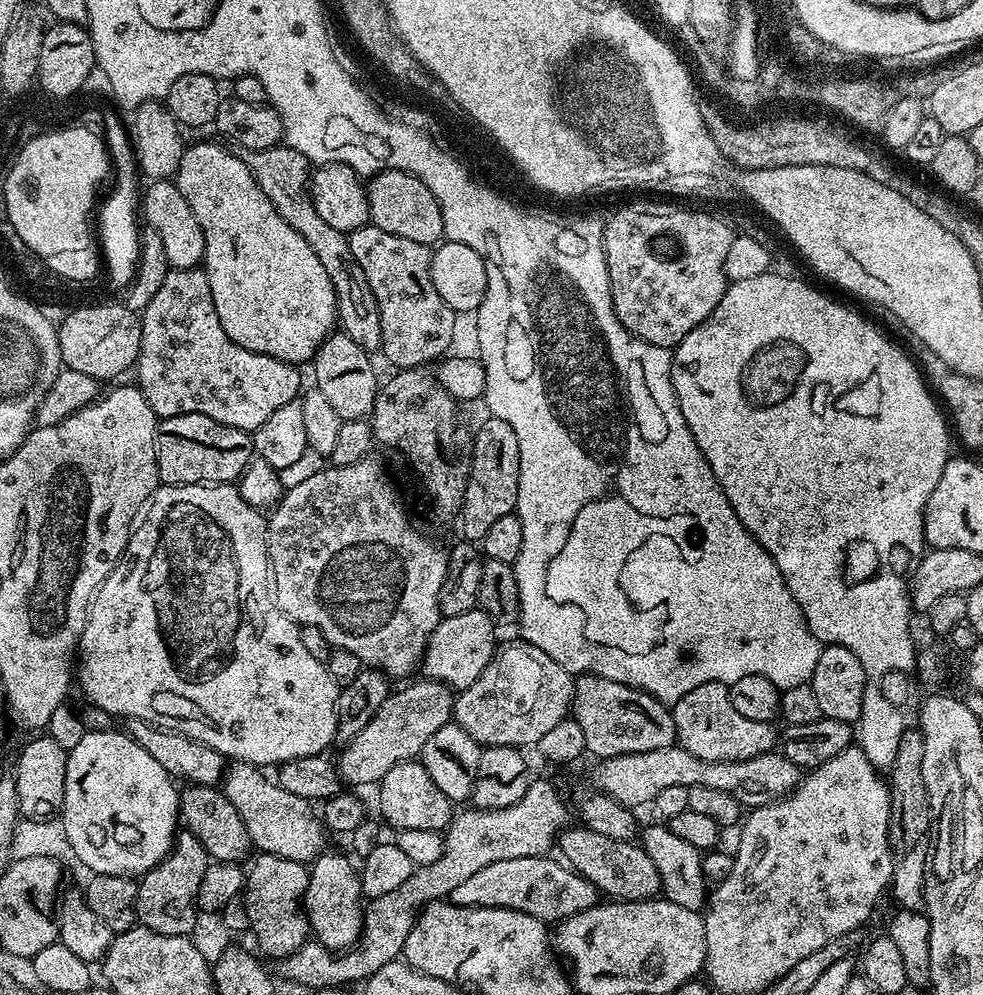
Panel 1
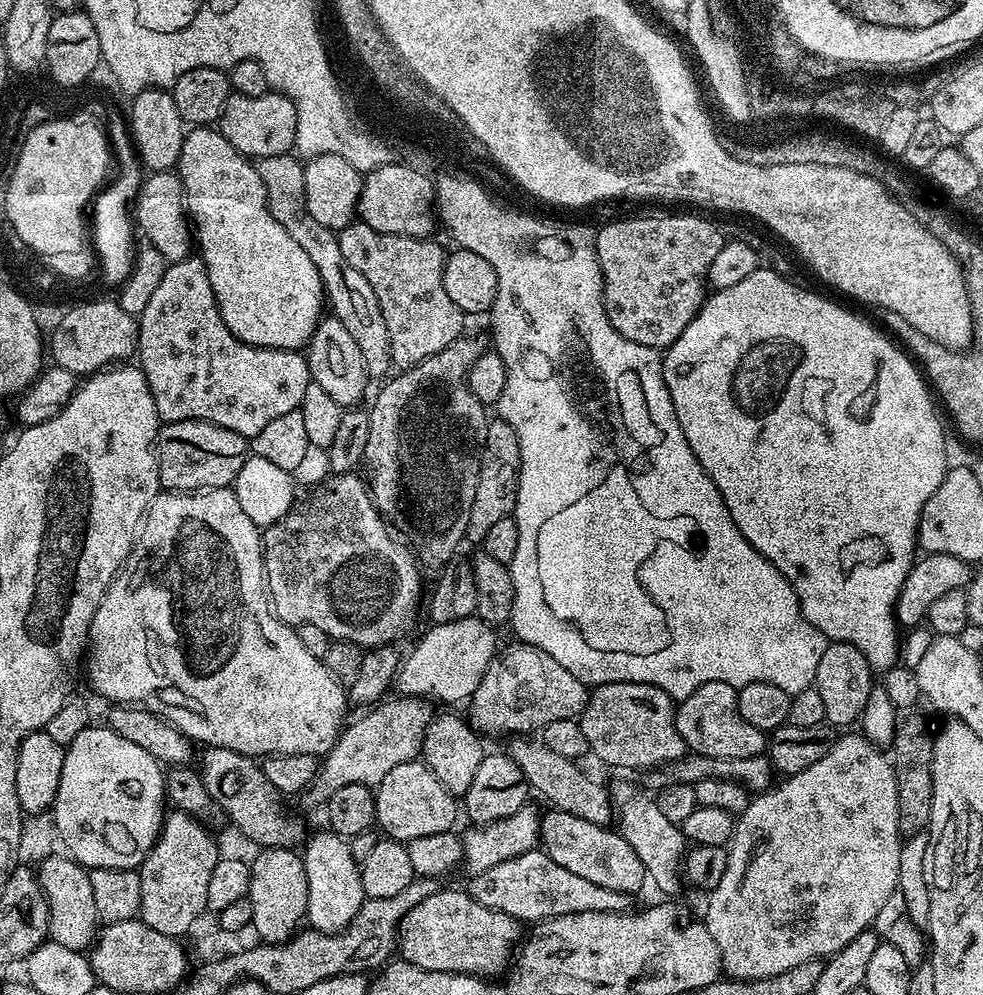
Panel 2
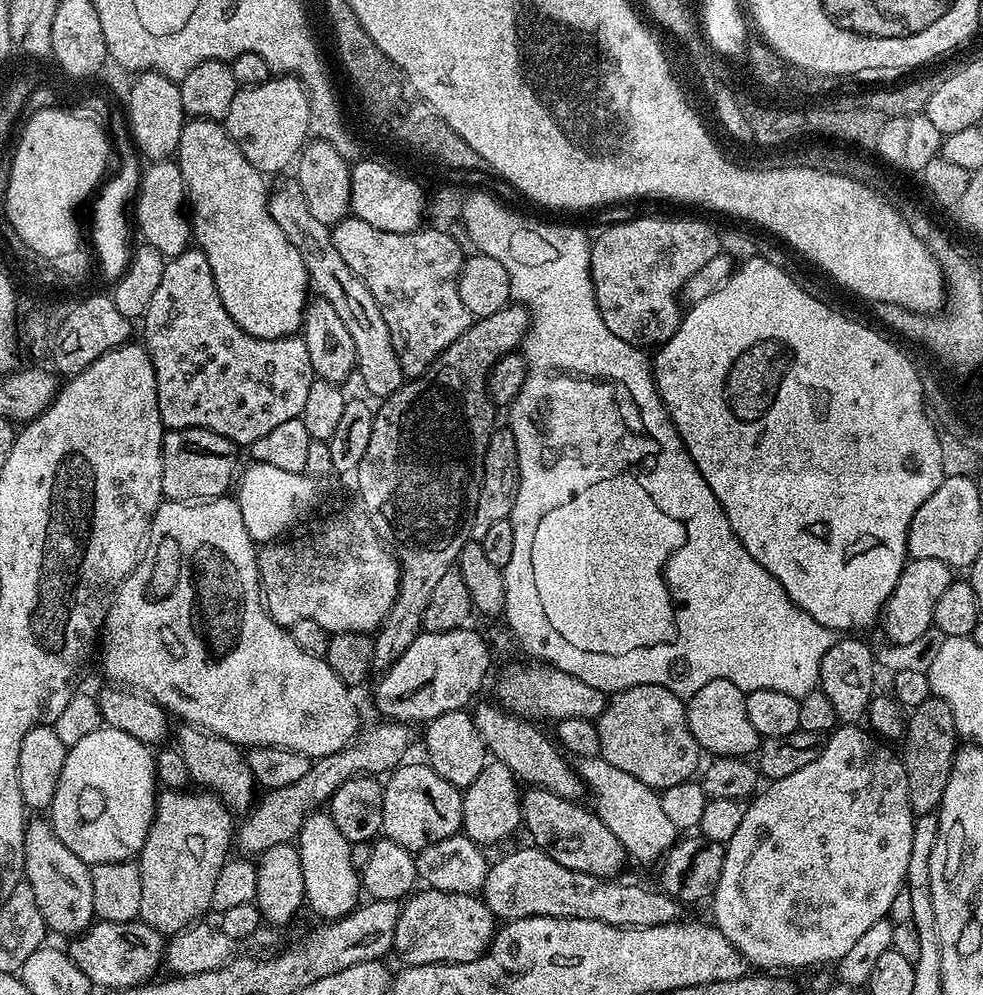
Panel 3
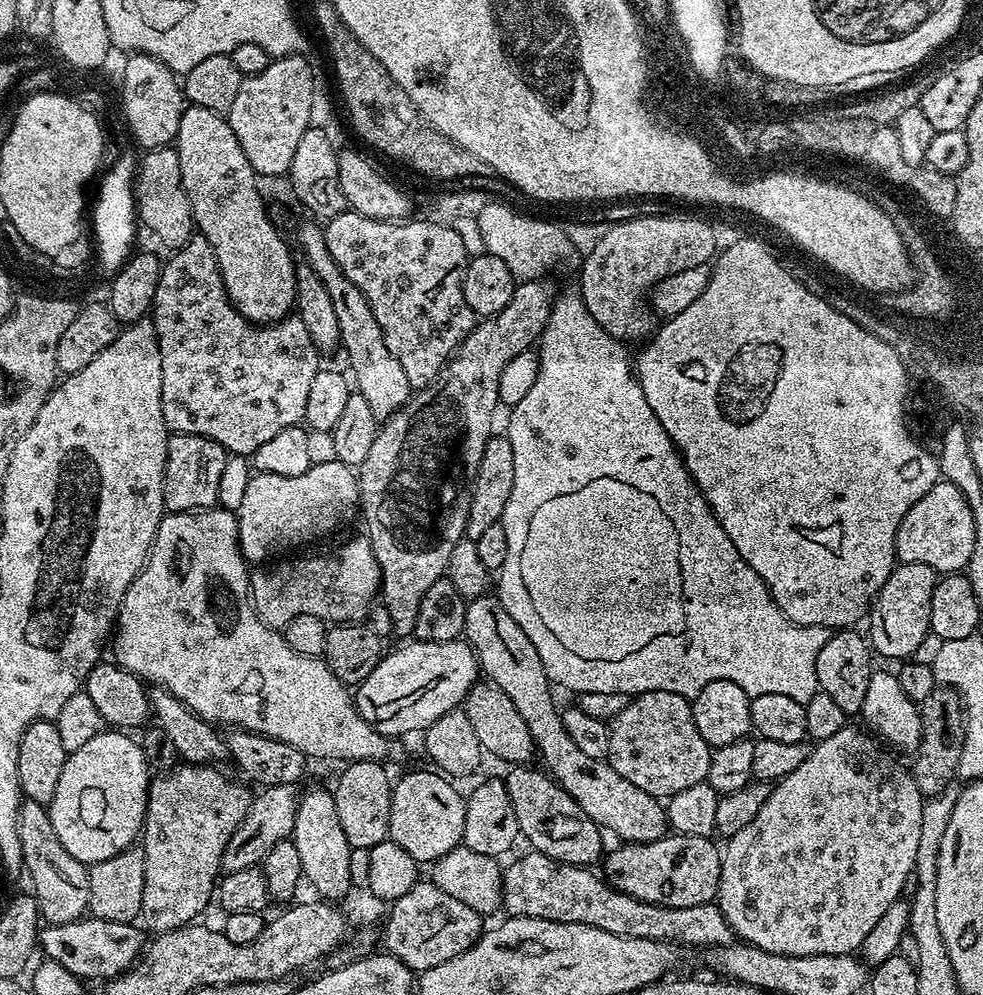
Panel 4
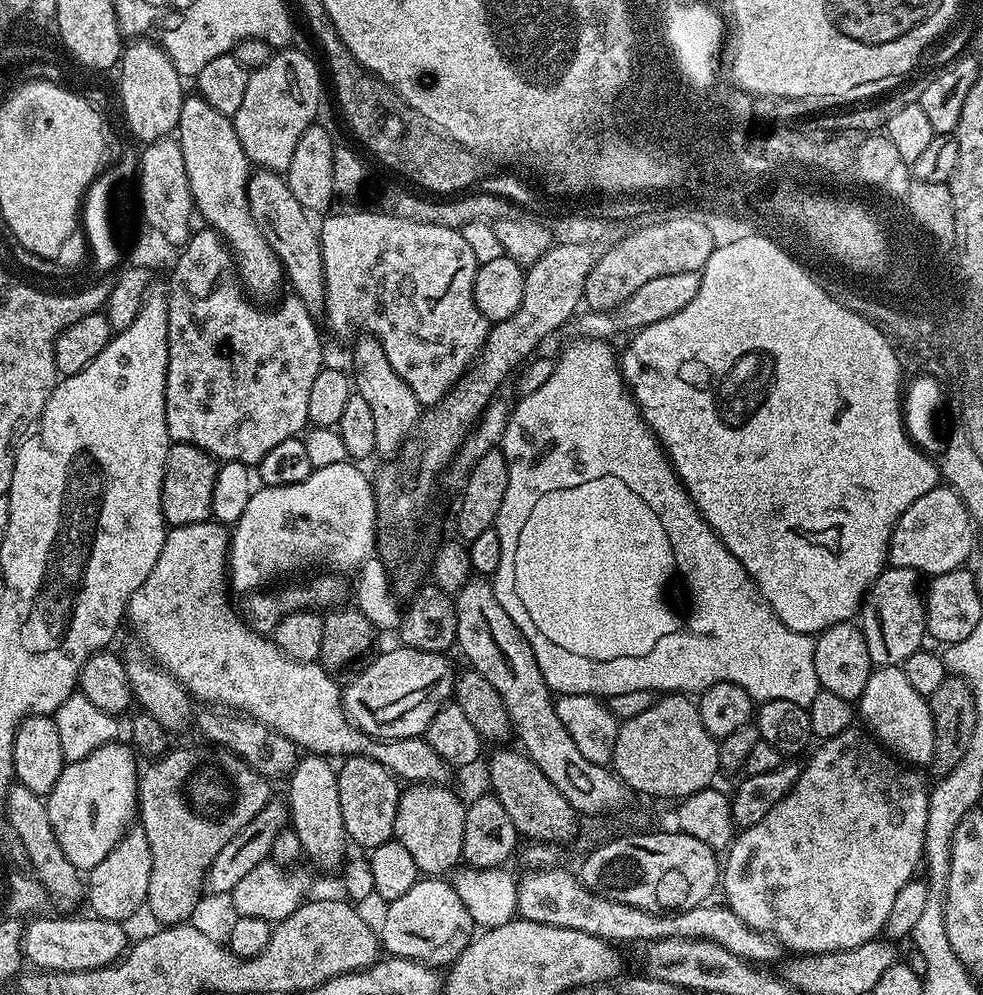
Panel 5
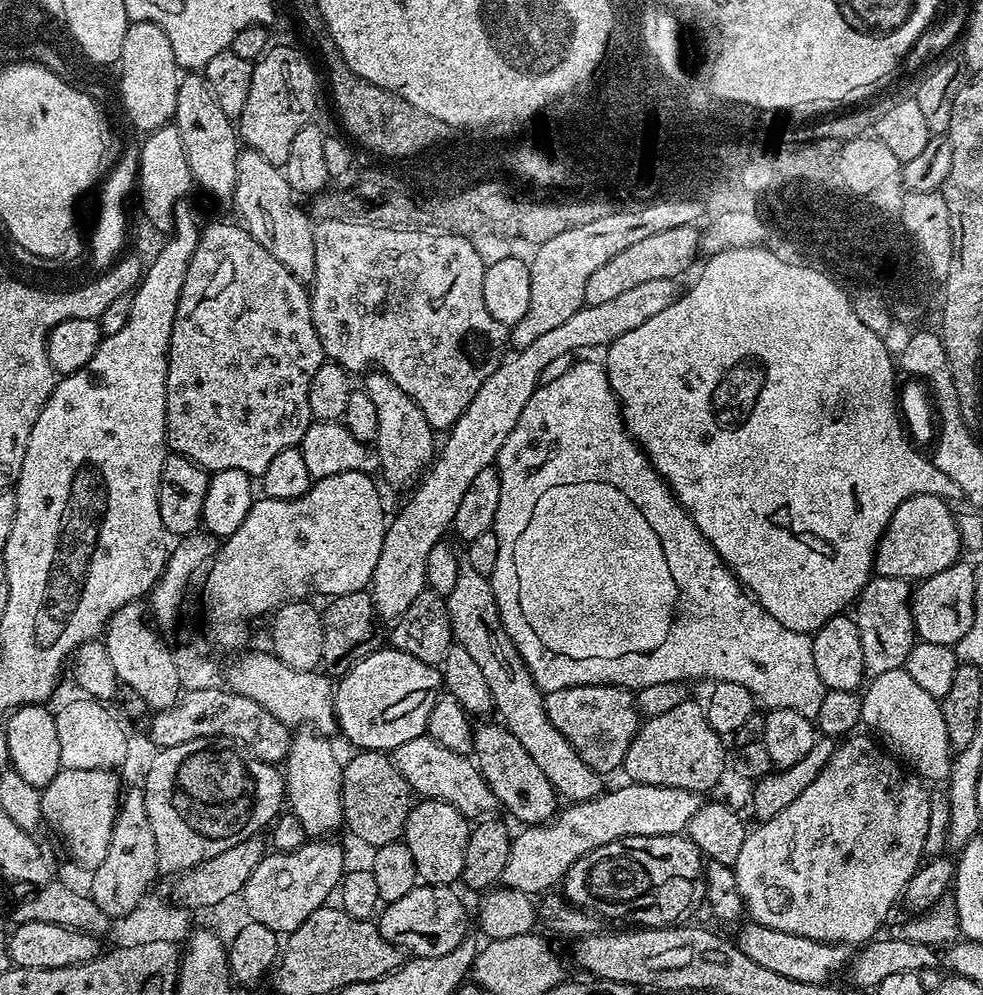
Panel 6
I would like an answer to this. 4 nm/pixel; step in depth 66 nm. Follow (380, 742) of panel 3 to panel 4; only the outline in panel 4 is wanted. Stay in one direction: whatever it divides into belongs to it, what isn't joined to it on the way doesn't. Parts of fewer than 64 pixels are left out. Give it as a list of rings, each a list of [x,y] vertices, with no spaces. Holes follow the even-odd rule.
[[[295,784],[260,788],[253,795],[250,810],[246,810],[238,830],[234,830],[230,842],[226,842],[226,850],[222,854],[222,862],[220,863],[221,869],[225,873],[230,873],[263,865],[266,854],[270,854],[270,849],[278,846],[278,842],[291,837],[294,830],[294,818],[298,814],[299,805],[300,796]]]

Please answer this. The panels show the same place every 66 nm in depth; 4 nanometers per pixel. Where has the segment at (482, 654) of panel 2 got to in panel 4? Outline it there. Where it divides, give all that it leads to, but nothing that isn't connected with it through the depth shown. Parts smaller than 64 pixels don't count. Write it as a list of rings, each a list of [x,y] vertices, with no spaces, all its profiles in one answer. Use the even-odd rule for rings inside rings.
[[[413,639],[404,642],[401,648],[396,648],[392,653],[381,655],[378,666],[370,670],[370,674],[355,689],[354,699],[358,714],[370,722],[375,732],[380,732],[389,738],[404,738],[407,732],[423,733],[442,714],[463,705],[466,694],[478,682],[481,675],[480,665],[467,640],[451,640],[450,642],[426,642]]]

